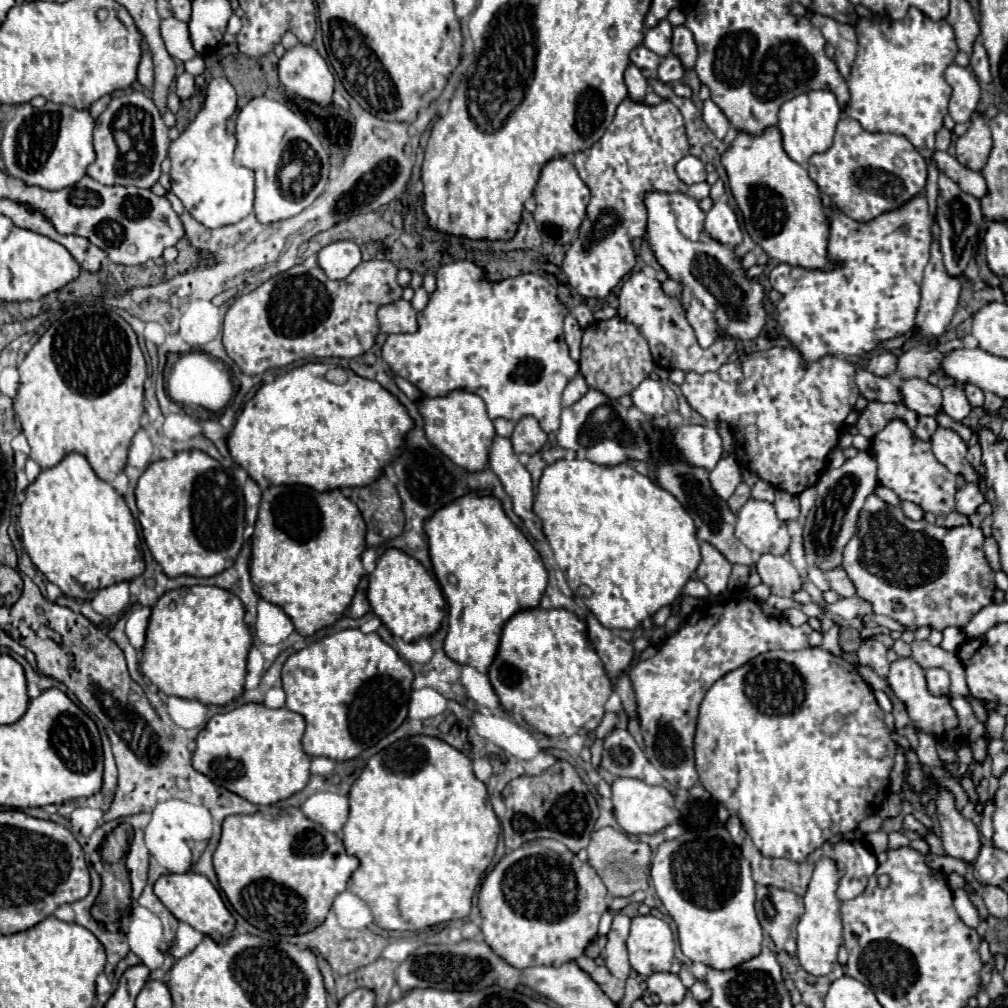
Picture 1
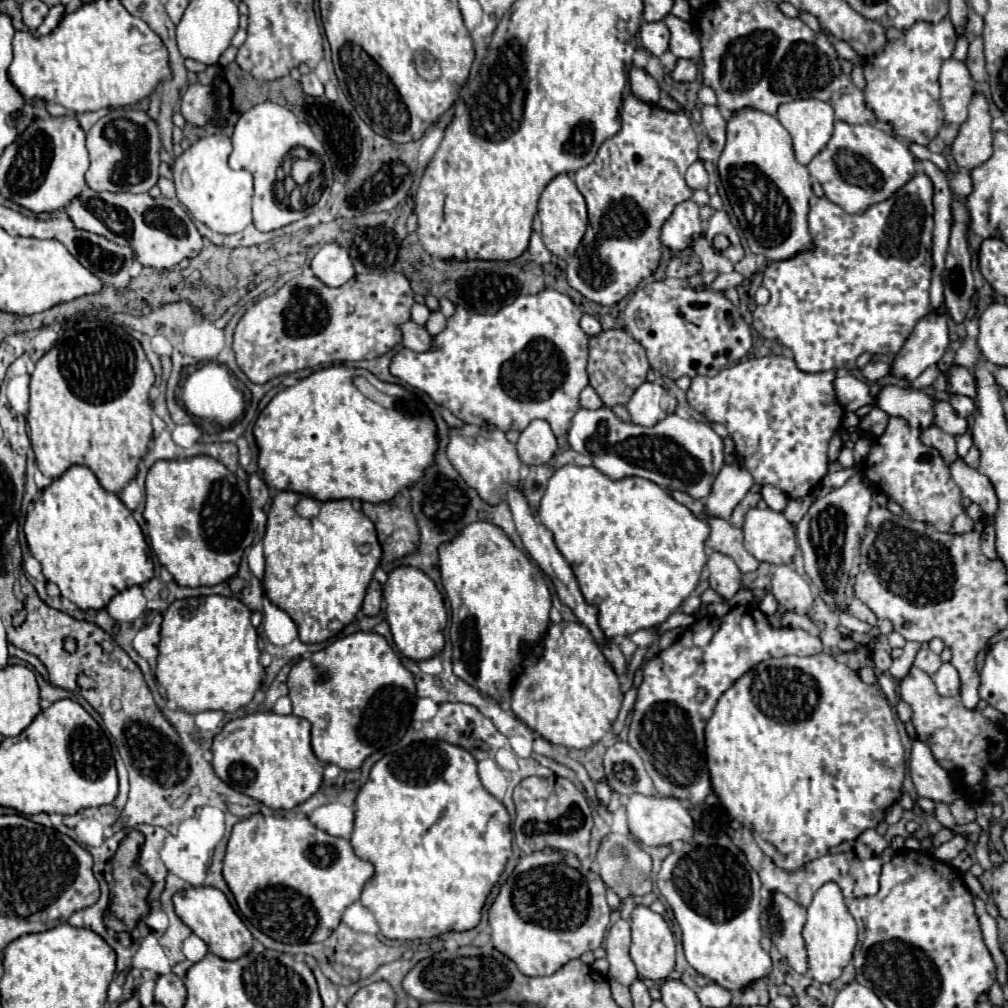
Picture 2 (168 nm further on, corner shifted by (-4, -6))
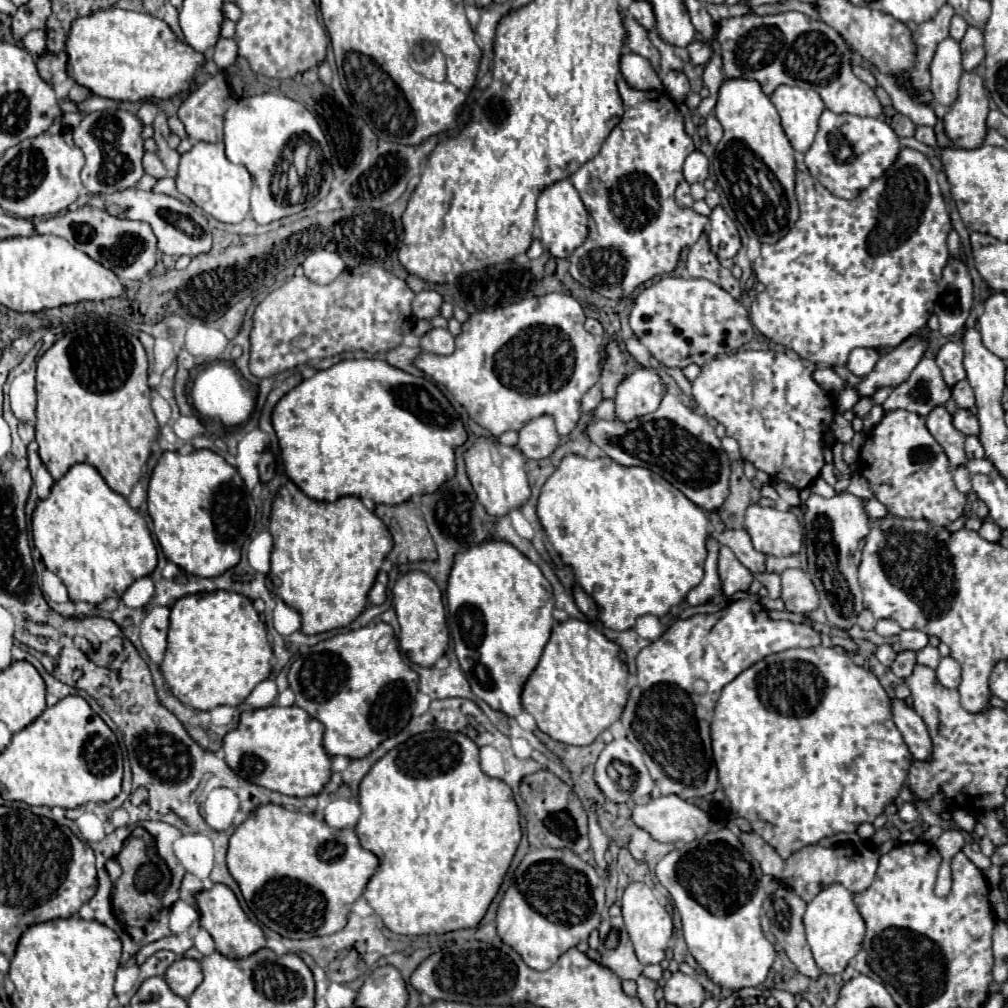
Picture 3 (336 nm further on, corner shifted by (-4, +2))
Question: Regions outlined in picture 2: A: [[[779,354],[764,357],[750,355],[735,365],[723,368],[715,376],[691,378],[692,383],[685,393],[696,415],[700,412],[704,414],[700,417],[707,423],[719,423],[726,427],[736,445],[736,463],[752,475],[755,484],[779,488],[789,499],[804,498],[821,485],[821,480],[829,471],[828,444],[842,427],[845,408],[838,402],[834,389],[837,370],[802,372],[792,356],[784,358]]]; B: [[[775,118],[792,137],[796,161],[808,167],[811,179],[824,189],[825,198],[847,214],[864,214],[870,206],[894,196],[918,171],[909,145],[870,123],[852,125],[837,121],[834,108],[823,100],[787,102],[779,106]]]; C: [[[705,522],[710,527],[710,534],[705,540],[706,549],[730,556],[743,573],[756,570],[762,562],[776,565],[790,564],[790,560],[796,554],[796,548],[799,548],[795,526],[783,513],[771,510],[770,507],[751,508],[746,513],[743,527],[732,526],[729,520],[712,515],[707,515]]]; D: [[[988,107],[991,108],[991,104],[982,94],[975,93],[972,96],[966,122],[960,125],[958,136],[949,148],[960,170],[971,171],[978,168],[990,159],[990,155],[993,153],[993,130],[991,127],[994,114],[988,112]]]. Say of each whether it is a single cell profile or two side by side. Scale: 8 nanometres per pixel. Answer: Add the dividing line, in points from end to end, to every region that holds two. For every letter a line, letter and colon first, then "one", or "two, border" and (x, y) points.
A: one
B: two, border (836, 120), (833, 123), (833, 131), (829, 140), (807, 164), (808, 166)
C: two, border (743, 527), (743, 545), (760, 563)
D: one

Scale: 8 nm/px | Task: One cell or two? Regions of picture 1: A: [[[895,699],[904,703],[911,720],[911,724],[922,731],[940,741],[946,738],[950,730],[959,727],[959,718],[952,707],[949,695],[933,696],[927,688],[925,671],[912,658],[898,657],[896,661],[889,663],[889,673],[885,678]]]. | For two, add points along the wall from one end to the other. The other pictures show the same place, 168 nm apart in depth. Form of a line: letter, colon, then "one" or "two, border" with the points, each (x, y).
A: one

